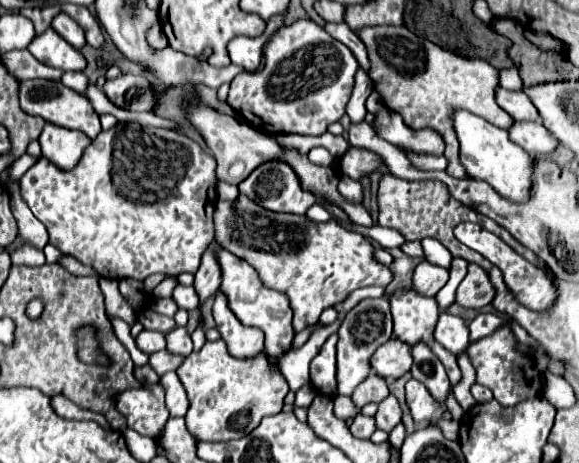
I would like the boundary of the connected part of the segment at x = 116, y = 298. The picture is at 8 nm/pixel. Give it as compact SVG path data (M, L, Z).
M100 278L99 286L104 295L107 315L119 317L129 323L129 325L132 327L133 324L136 323L137 317L132 307L120 293L118 281Z

